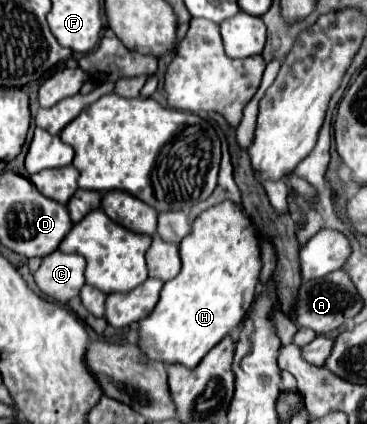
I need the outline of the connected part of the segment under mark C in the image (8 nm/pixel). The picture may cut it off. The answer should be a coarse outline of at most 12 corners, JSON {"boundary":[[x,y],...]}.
{"boundary":[[56,250],[42,260],[34,282],[66,304],[84,286],[86,260]]}

